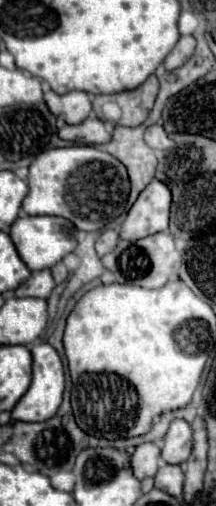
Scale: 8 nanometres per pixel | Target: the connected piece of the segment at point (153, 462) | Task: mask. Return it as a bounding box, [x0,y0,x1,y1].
[132,443,160,479]

